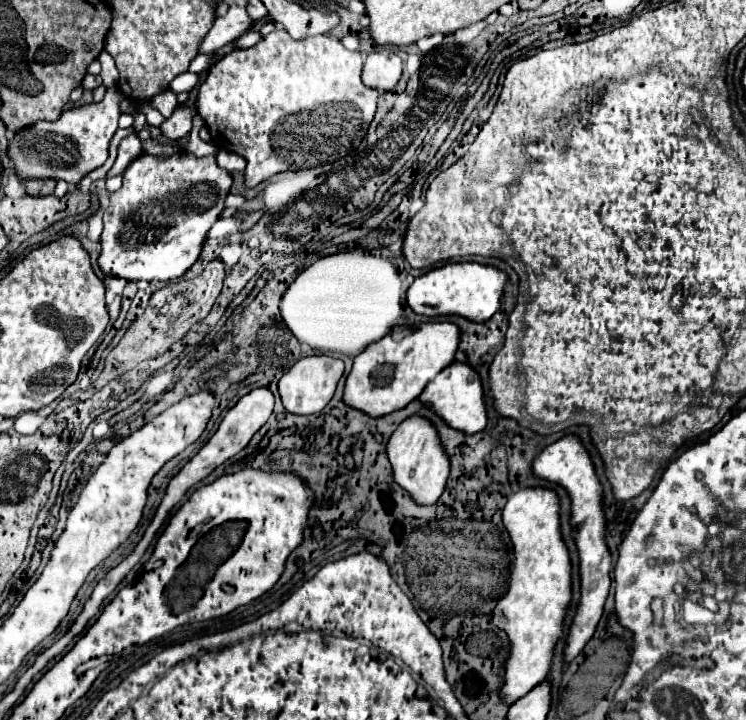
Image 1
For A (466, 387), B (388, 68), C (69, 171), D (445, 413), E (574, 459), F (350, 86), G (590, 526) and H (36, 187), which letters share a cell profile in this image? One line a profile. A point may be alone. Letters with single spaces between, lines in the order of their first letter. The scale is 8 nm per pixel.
A D
B
C
E G
F
H

